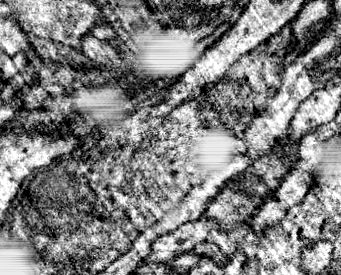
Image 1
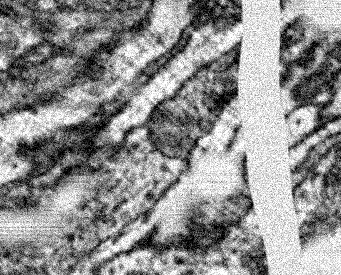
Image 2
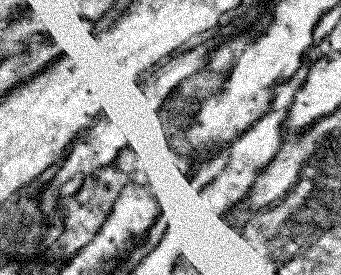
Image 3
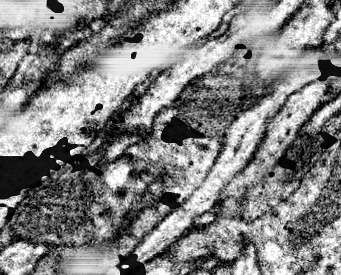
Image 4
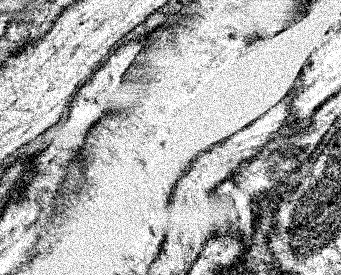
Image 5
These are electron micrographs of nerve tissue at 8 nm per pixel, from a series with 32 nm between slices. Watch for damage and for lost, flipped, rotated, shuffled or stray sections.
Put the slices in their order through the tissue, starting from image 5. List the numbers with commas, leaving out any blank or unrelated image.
5, 3, 4, 2, 1

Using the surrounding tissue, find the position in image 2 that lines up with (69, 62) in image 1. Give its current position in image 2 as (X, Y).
(10, 87)

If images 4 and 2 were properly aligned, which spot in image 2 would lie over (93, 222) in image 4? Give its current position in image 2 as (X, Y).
(40, 243)

